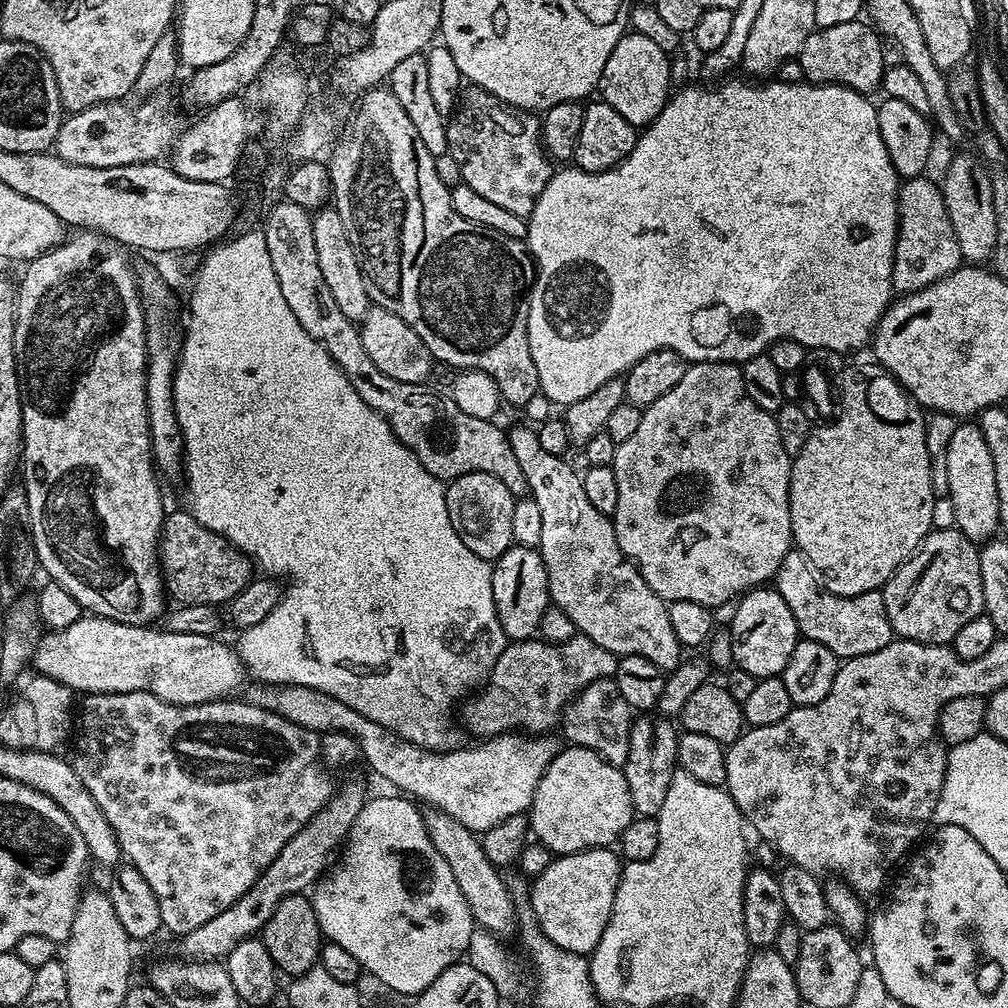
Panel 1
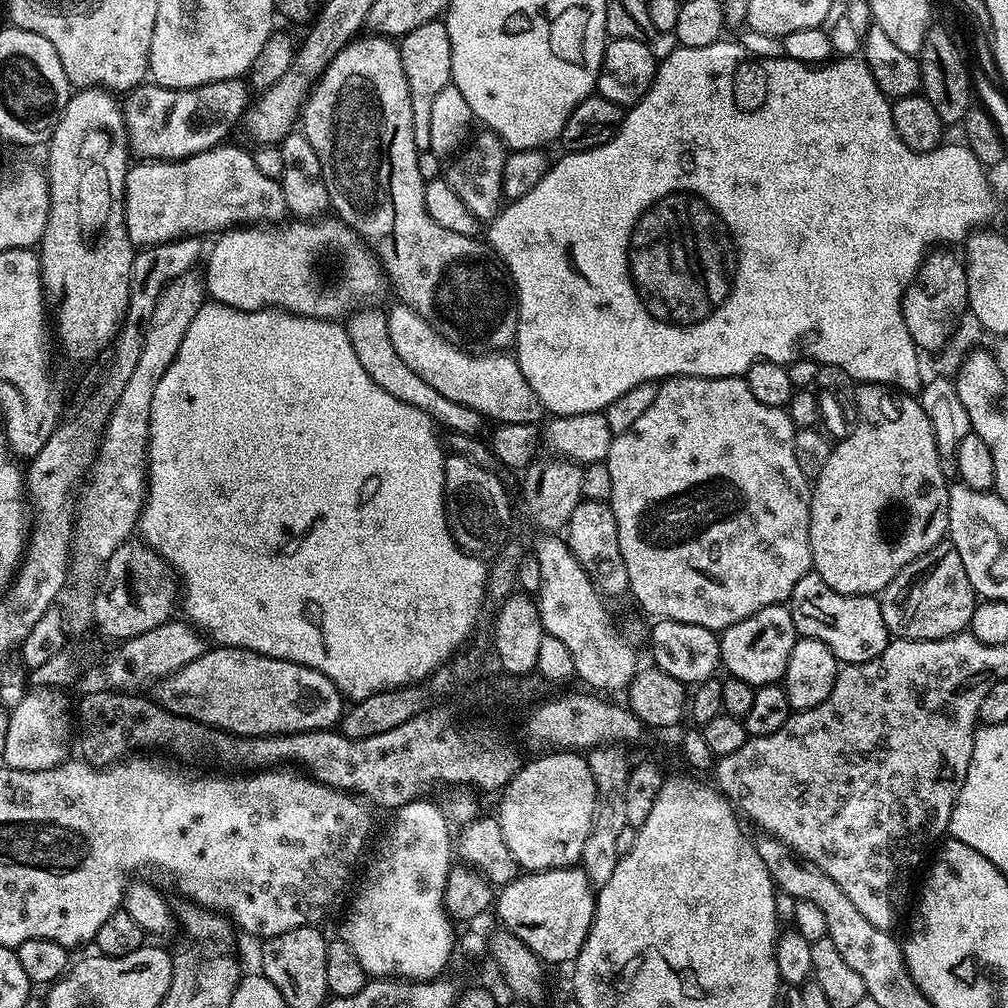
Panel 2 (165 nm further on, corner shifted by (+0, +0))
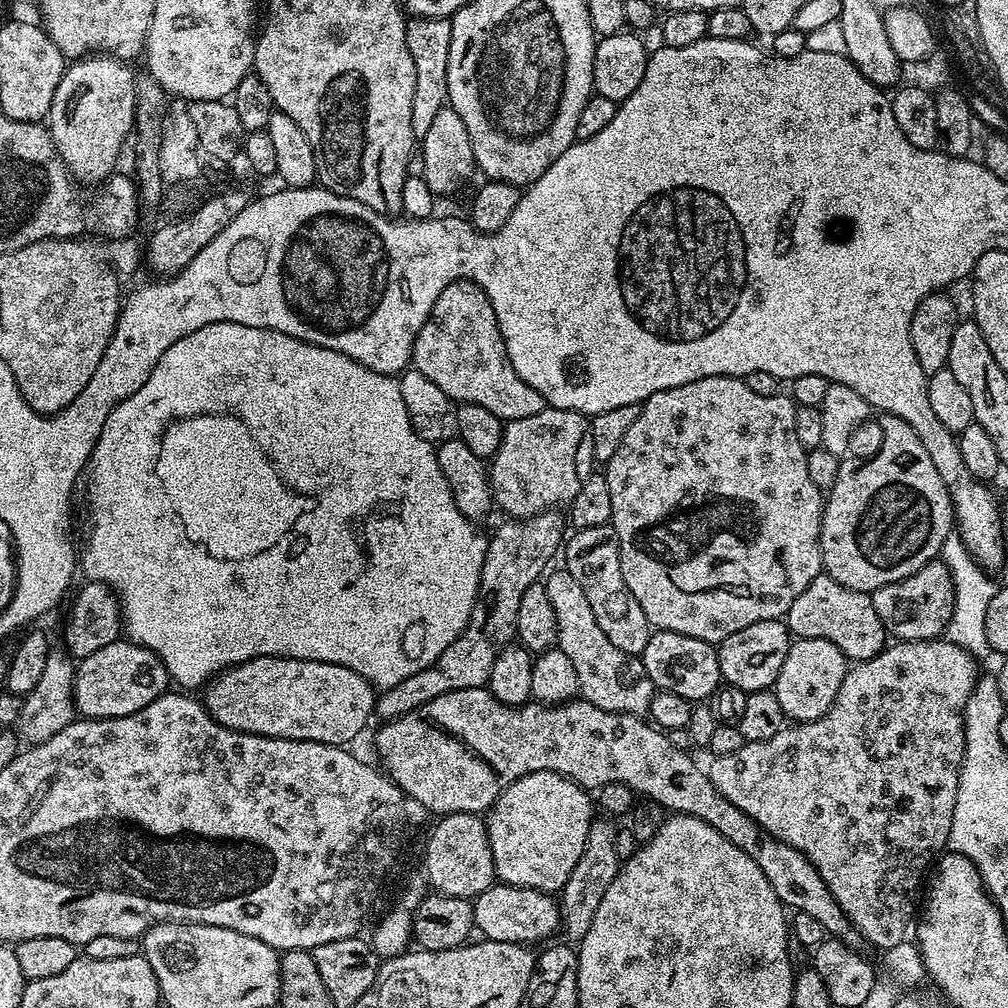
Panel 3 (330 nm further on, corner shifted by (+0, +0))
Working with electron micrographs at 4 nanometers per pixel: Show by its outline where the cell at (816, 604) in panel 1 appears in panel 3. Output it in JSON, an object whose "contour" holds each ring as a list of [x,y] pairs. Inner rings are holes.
{"contour":[[[827,574],[816,576],[814,582],[810,582],[810,586],[806,586],[798,598],[794,598],[794,606],[790,606],[786,623],[793,637],[834,642],[834,646],[838,646],[844,657],[852,662],[874,658],[886,646],[882,618],[878,618],[878,610],[874,610],[871,595],[850,590],[834,582],[834,578]]]}

